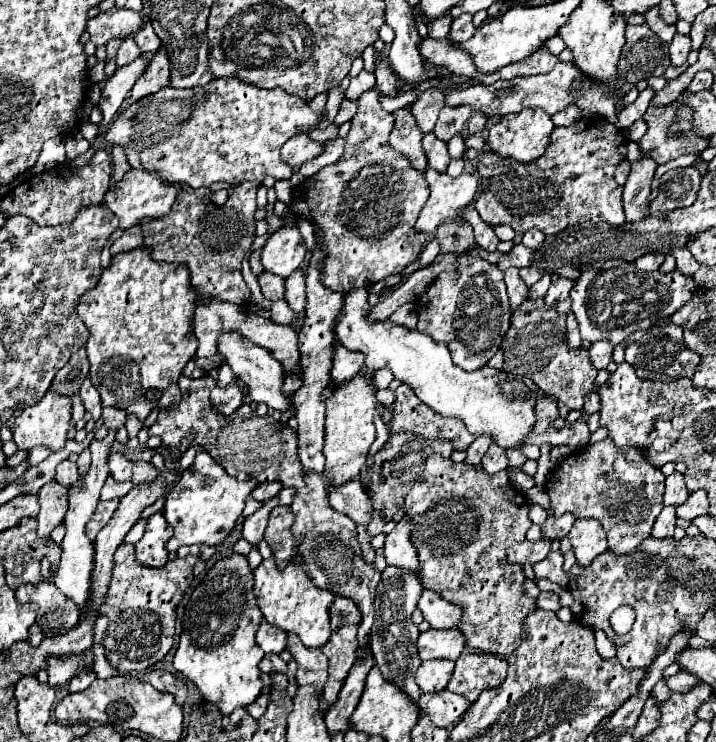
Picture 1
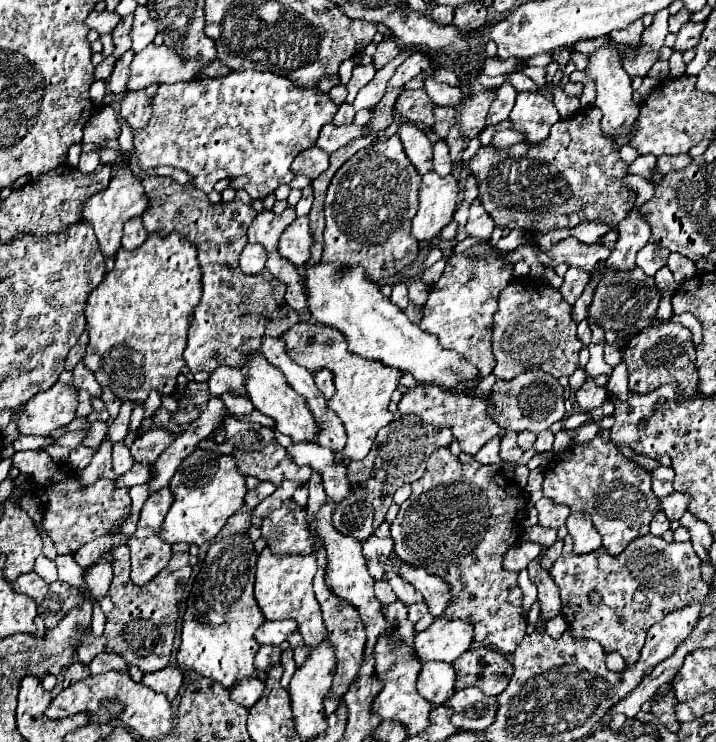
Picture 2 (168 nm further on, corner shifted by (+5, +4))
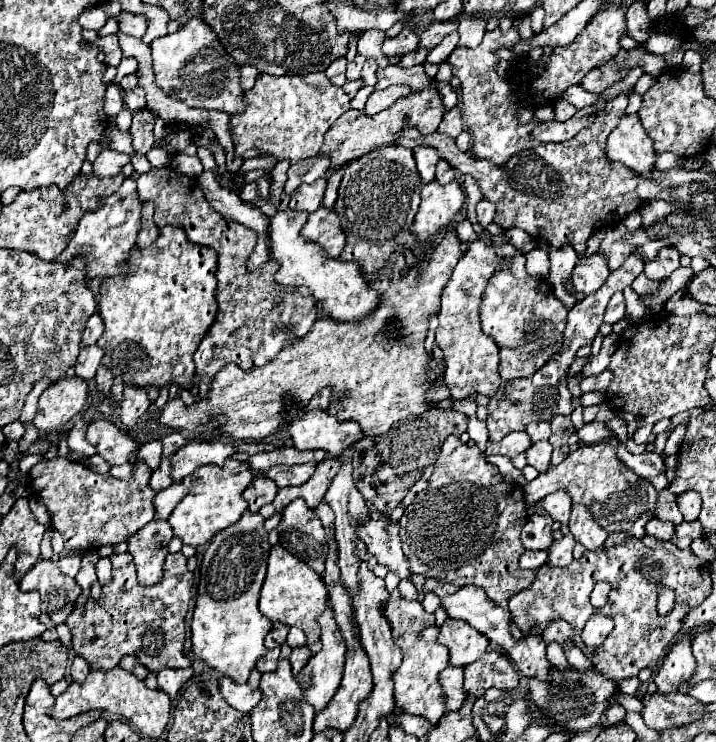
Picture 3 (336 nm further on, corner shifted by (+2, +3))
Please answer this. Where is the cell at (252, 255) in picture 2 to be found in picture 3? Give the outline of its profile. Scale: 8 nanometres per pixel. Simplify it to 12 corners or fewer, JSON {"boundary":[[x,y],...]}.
{"boundary":[[264,238],[252,250],[246,268],[256,270],[268,262],[268,246]]}

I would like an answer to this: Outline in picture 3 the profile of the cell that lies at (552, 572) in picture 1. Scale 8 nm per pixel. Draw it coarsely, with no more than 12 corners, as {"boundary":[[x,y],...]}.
{"boundary":[[572,534],[552,542],[548,564],[568,566],[576,540]]}

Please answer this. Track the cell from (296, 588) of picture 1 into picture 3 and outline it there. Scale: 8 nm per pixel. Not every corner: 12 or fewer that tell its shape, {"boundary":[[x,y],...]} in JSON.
{"boundary":[[282,544],[270,550],[260,612],[322,648],[322,576]]}

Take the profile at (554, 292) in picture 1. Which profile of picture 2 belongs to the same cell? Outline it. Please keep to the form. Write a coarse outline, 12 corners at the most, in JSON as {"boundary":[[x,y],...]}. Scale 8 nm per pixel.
{"boundary":[[569,267],[559,293],[573,305],[581,297],[589,273]]}

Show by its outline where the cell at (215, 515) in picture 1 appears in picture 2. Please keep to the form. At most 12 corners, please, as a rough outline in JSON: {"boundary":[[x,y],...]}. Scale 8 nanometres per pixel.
{"boundary":[[195,449],[171,479],[159,537],[213,541],[243,507],[231,455]]}

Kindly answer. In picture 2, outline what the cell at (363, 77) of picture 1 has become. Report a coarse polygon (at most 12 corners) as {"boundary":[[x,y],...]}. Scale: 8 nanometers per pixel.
{"boundary":[[373,65],[353,69],[347,103],[353,103],[357,91],[375,77]]}

